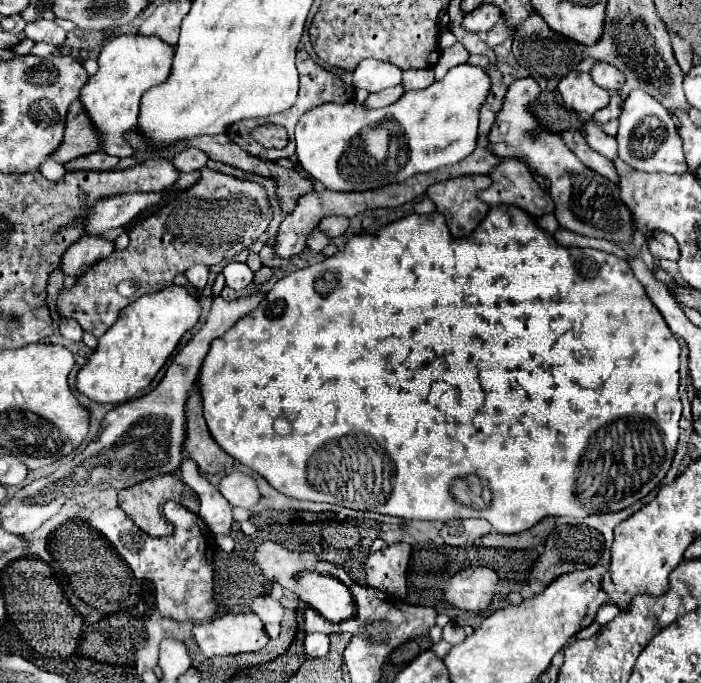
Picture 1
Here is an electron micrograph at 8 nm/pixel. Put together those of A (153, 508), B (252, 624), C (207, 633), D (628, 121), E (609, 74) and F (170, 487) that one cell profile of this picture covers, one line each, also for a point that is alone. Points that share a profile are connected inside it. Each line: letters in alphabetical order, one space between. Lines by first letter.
A F
B C
D
E

